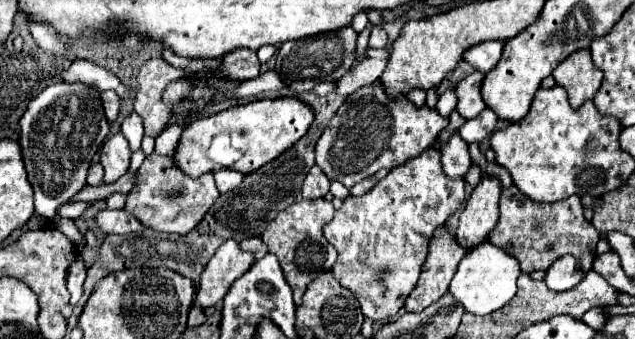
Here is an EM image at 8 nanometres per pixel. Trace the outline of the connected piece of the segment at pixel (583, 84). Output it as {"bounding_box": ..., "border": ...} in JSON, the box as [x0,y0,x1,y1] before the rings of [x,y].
{"bounding_box":[551,49,603,109],"border":[[[587,49],[571,53],[557,69],[553,69],[551,75],[555,83],[567,91],[573,109],[593,99],[603,79],[603,73],[593,65]]]}

